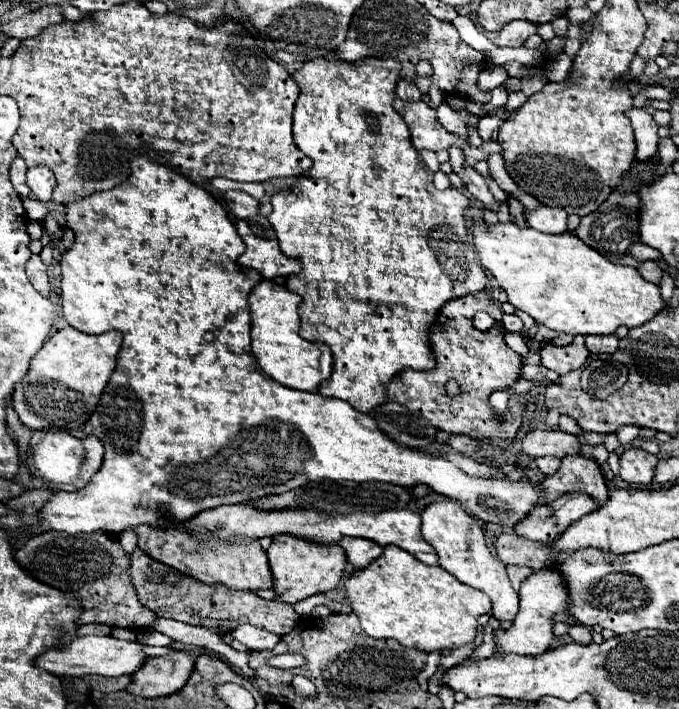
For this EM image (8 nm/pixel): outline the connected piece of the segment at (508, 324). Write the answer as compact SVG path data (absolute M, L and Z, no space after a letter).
M504 313L502 323L504 323L504 327L506 327L508 331L516 331L516 333L522 333L522 331L524 331L522 319L520 319L518 315L514 315L514 313Z

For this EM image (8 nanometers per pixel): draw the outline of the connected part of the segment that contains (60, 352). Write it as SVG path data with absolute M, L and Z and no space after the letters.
M74 327L56 331L34 355L26 377L12 393L20 421L30 429L82 429L116 369L120 345L120 331L108 331L102 335L86 335Z

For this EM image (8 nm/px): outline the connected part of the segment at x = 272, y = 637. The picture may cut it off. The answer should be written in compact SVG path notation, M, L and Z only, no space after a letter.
M240 625L232 631L232 637L240 643L244 643L248 649L252 651L272 651L276 647L276 643L280 641L280 635L270 633L262 627L254 627L254 625Z

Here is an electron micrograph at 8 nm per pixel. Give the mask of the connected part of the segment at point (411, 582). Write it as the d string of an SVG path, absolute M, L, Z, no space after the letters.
M388 545L368 567L352 571L344 589L366 635L374 639L392 637L406 647L428 653L472 643L478 627L476 619L492 609L488 595L460 583L438 565L424 565L396 545Z

